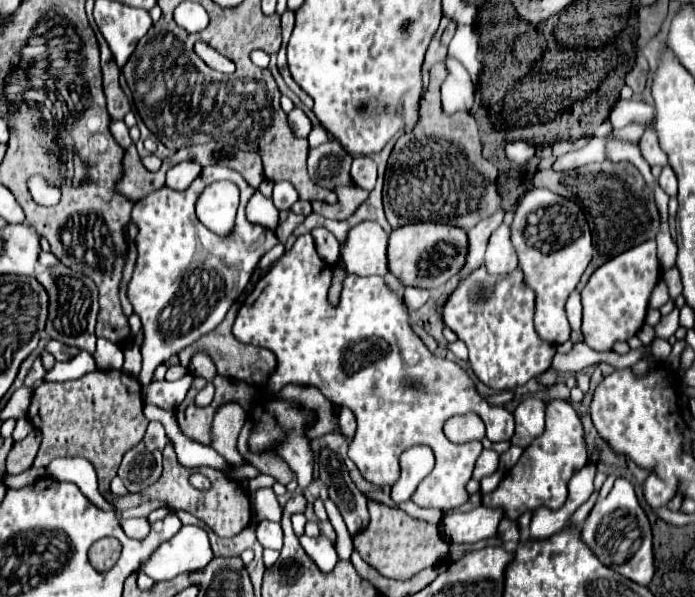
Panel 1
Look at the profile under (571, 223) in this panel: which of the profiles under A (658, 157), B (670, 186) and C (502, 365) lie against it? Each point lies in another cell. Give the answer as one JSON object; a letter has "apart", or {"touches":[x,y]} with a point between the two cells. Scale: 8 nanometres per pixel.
{"A":"apart","B":"apart","C":{"touches":[534,309]}}

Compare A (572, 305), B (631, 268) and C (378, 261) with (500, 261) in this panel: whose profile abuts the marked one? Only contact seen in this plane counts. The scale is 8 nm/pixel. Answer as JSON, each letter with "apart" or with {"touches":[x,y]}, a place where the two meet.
{"A":"apart","B":"apart","C":"apart"}

